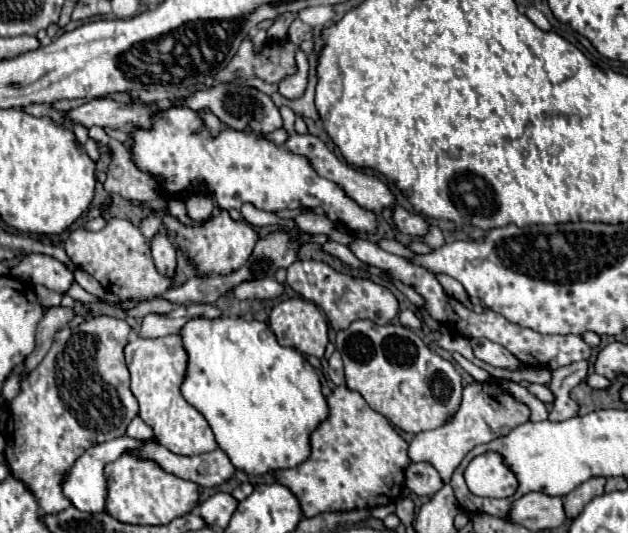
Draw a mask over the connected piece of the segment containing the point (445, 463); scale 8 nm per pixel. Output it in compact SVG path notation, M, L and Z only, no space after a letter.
M469 383L463 387L463 399L459 409L451 415L447 423L443 423L437 429L421 431L415 435L415 439L409 445L409 457L413 463L429 461L439 471L443 483L449 483L451 473L473 447L507 435L517 425L529 421L529 415L529 407L497 383Z

